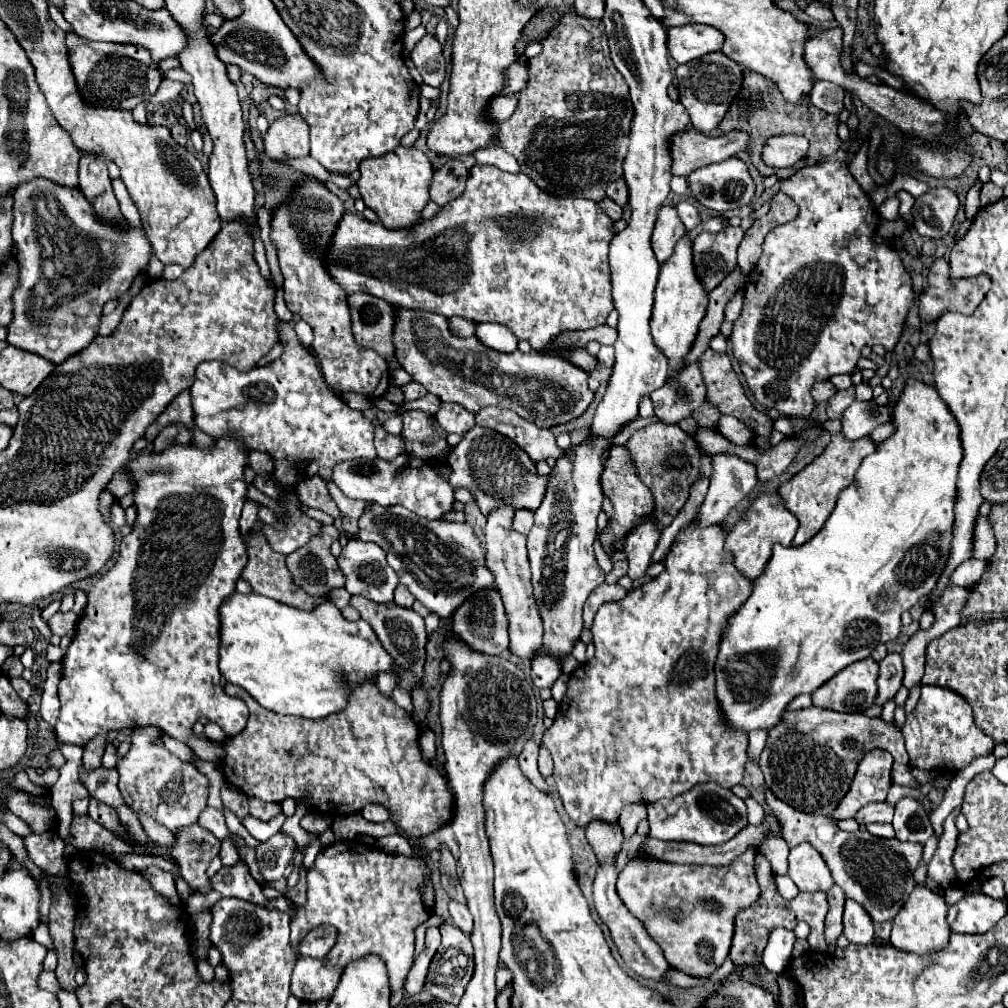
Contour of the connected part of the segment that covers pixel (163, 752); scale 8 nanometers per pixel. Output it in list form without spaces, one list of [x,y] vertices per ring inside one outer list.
[[[132,742],[132,748],[118,762],[116,770],[120,774],[118,786],[126,806],[136,814],[146,814],[154,818],[158,824],[166,826],[172,832],[196,824],[200,812],[206,808],[210,784],[208,778],[196,766],[182,762],[160,744],[146,748],[140,742]]]

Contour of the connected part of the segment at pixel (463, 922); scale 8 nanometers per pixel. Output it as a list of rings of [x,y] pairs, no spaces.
[[[452,900],[450,902],[450,912],[452,912],[452,918],[456,920],[456,926],[460,930],[464,930],[466,934],[470,934],[472,932],[472,914],[468,912],[468,906]]]

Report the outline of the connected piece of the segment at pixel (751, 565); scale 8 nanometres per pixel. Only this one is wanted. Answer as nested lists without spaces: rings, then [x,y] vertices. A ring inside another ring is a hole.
[[[760,494],[756,502],[750,506],[750,510],[744,514],[744,518],[736,522],[734,530],[728,534],[724,542],[724,550],[732,554],[734,566],[738,568],[738,572],[744,572],[748,580],[754,580],[756,576],[762,574],[766,562],[770,560],[772,546],[776,542],[782,546],[790,546],[796,534],[796,528],[798,528],[796,516],[782,506],[778,494]]]

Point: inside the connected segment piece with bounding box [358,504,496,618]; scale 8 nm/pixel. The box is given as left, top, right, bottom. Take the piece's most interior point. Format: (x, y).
(442, 563)

